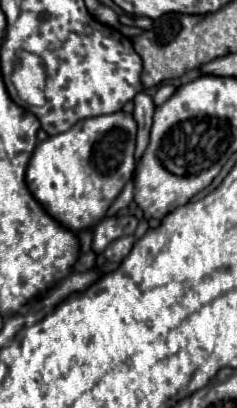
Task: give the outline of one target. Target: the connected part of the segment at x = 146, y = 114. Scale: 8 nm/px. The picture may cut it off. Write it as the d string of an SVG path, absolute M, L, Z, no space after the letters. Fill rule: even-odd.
M139 93L135 97L135 111L133 111L133 119L137 121L137 151L135 157L139 159L149 143L149 129L151 129L151 117L153 117L153 99L145 93Z

